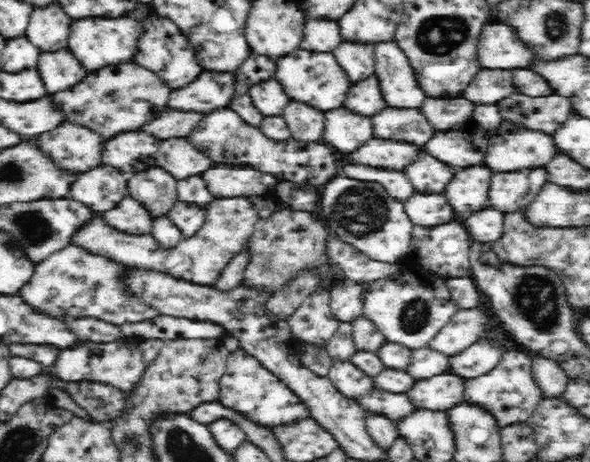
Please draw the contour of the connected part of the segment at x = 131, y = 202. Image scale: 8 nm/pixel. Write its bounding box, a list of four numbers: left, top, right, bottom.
[103,195,155,235]

